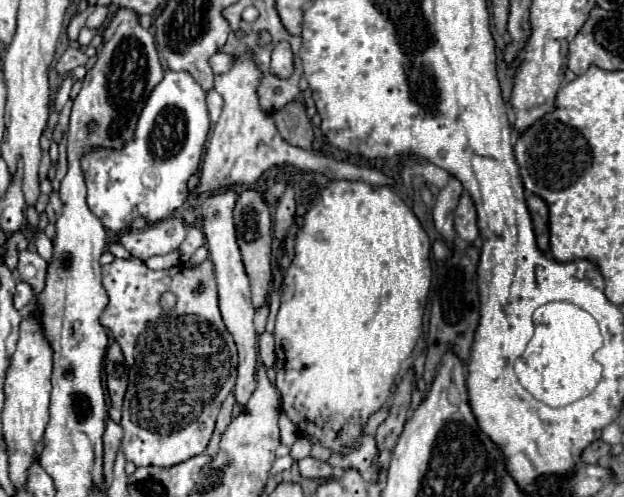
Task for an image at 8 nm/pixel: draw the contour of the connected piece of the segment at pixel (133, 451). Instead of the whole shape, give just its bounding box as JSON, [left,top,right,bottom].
[100,257,238,467]

